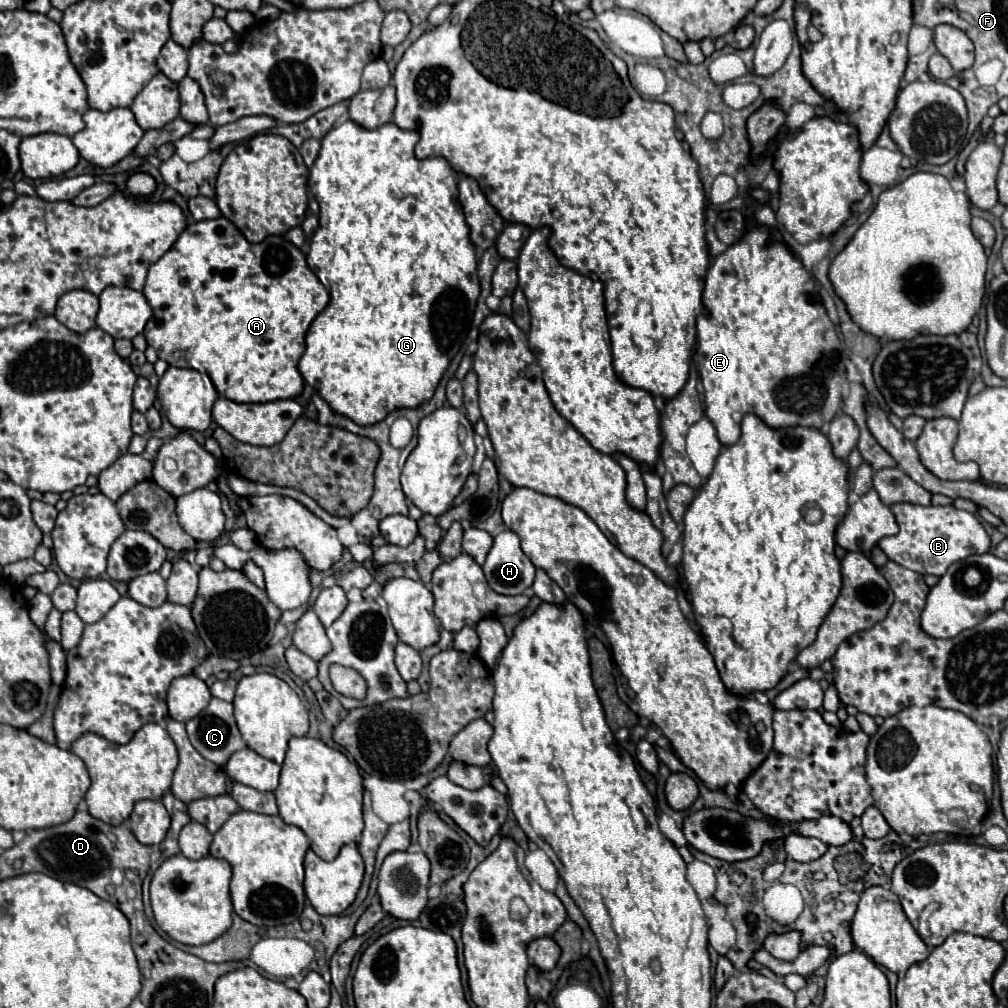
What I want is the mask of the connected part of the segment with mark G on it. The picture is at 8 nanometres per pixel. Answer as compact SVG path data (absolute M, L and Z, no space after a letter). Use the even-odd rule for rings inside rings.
M345 120L343 124L333 126L321 140L319 156L313 162L308 176L308 190L312 196L315 194L319 202L319 228L315 230L311 238L307 264L317 274L317 278L325 284L325 288L331 294L331 300L325 306L325 310L311 322L305 334L305 354L299 360L299 372L307 384L317 384L319 394L327 400L327 404L335 412L351 418L355 424L361 424L361 426L381 422L395 408L417 408L421 402L433 396L445 368L449 366L449 360L457 354L457 350L465 342L465 336L473 320L475 302L479 296L477 254L469 238L469 226L465 222L465 216L457 198L459 192L457 192L455 170L441 156L417 160L413 154L413 148L417 142L419 142L417 132L401 130L393 122L383 124L375 130L367 130L353 120Z

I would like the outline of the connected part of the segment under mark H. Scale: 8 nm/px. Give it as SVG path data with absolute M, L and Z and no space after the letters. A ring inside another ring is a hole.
M503 530L493 538L483 572L491 590L505 596L523 594L535 578L535 566L523 554L519 536L511 530Z

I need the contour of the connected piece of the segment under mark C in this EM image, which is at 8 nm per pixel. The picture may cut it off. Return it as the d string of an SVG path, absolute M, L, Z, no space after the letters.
M211 698L209 706L187 722L187 734L193 748L221 768L227 764L231 754L247 746L237 730L233 706L219 698Z

